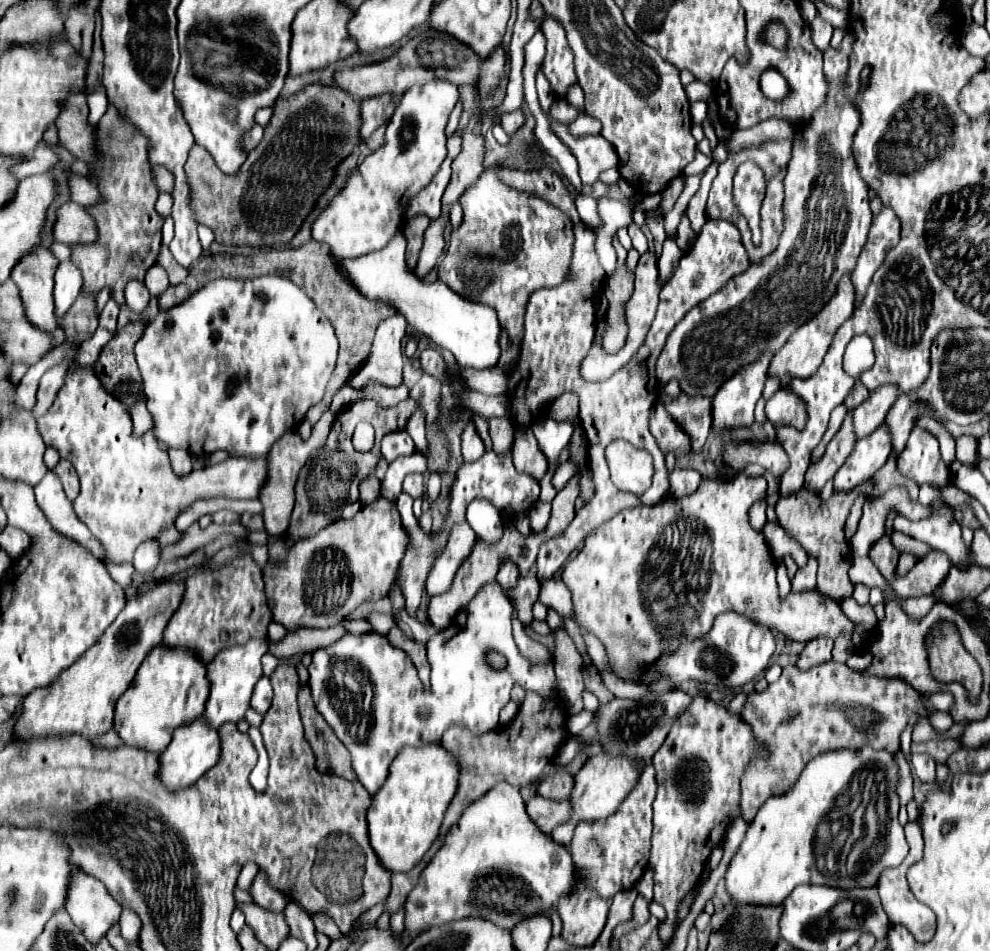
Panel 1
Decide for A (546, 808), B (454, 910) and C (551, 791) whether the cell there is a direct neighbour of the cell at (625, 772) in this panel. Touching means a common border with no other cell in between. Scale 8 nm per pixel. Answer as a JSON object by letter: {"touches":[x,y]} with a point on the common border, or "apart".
{"A":{"touches":[567,819]},"B":{"touches":[557,842]},"C":{"touches":[572,788]}}

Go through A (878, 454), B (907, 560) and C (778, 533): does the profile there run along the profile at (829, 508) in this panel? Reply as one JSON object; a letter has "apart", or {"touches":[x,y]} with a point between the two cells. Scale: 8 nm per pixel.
{"A":{"touches":[846,490]},"B":"apart","C":{"touches":[792,538]}}

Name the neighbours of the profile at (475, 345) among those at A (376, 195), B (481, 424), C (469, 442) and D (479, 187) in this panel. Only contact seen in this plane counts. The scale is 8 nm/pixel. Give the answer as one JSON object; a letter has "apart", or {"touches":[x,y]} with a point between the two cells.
{"A":{"touches":[370,252]},"B":"apart","C":"apart","D":{"touches":[471,300]}}

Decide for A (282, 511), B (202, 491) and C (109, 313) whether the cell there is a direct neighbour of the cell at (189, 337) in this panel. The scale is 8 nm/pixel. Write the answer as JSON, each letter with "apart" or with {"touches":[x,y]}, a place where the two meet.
{"A":{"touches":[279,438]},"B":{"touches":[248,456]},"C":"apart"}

